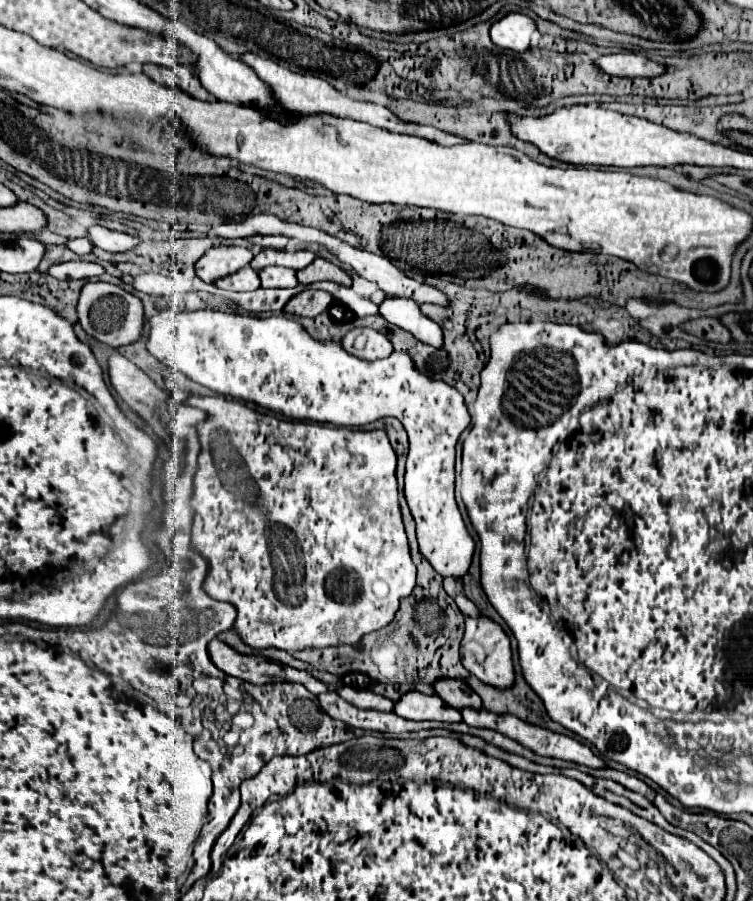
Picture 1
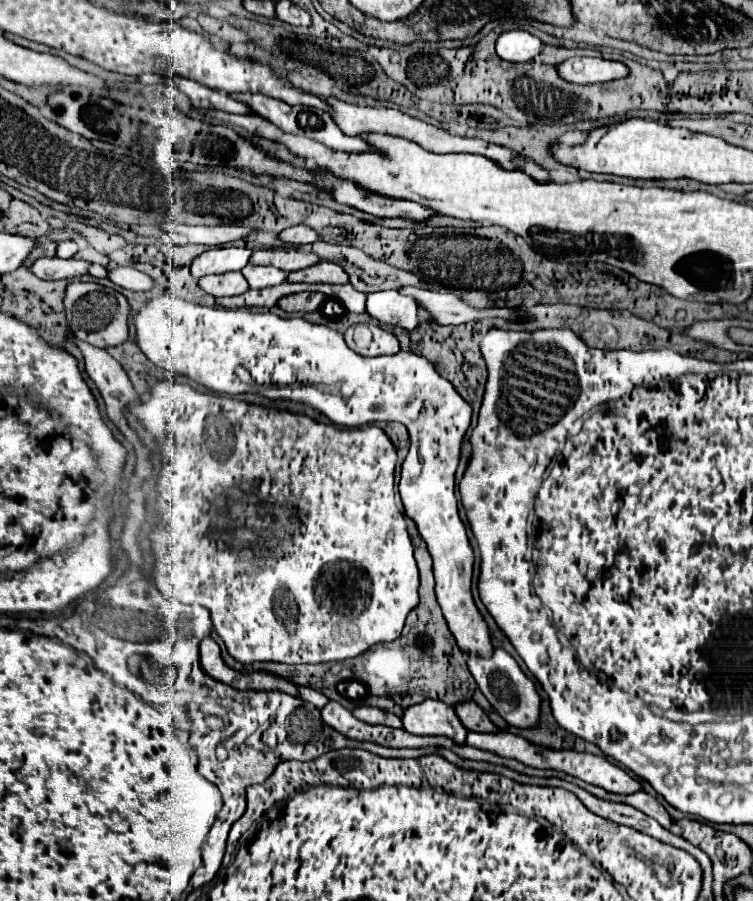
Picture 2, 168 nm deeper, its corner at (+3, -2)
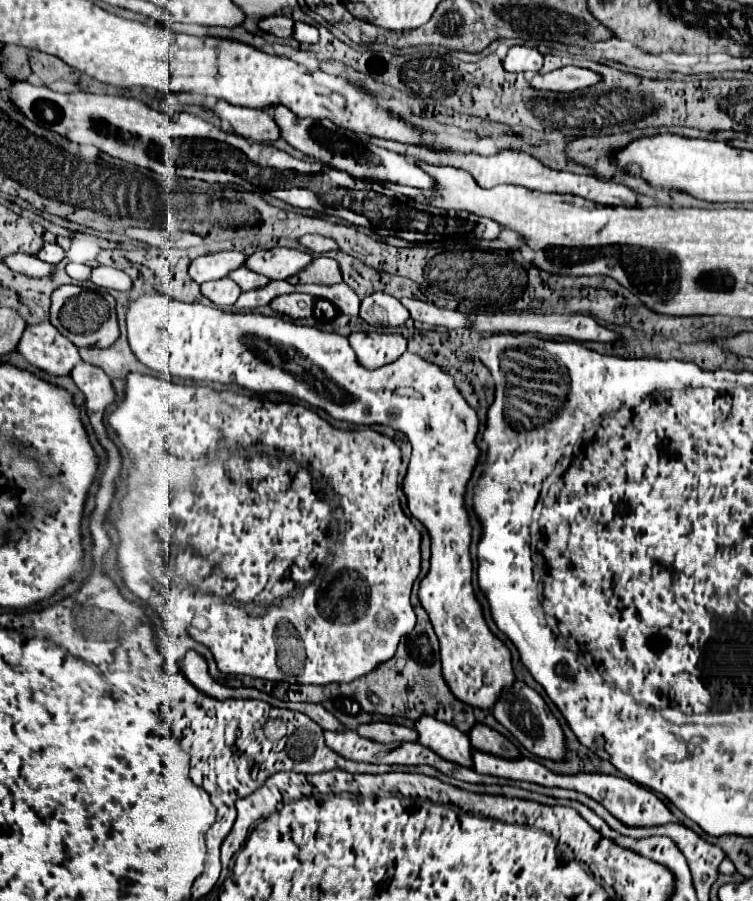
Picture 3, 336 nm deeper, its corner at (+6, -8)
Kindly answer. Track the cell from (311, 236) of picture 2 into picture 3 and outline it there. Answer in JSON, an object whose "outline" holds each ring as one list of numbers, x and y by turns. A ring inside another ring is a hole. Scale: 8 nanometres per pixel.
{"outline":[[314,234,302,236,302,238,300,238,300,244,302,244,304,248,312,250,312,252,318,252,318,254,328,252,328,250,336,250,336,248,338,248,334,240,326,238,326,236,318,236,318,234,316,234,316,236,314,236]]}

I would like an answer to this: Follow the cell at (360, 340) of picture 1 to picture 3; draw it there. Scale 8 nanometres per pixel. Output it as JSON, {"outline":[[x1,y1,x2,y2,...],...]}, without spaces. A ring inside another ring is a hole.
{"outline":[[352,332,348,342,358,356,358,362,366,368,380,368,394,362,406,350,406,340,400,334,378,332]]}

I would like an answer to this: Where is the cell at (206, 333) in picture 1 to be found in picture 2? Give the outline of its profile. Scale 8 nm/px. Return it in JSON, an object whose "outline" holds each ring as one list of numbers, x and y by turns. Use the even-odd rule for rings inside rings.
{"outline":[[165,292,161,296,155,296,153,300,149,300,135,316,133,316,133,324,135,324,135,332,137,332,137,346,141,348,141,352,159,368,163,370,169,370,169,372,175,372,175,374,185,374,187,378,195,380,197,384,203,384,207,386,209,390,213,392,219,392,219,394,243,394,243,392,255,392,255,394,261,394,265,398,271,398,271,400,295,400,295,402,305,402,305,404,311,404,315,410,319,410,321,414,325,414,331,422,339,424,339,426,347,426,347,428,359,428,359,426,365,426,365,424,373,424,373,422,401,422,407,426,409,436,411,436,411,450,408,451,407,458,403,462,403,470,401,470,401,480,399,480,399,494,401,494,401,500,405,504,405,512,407,516,411,516,419,528,419,534,423,536,423,540,427,542,427,548,433,556,433,572,435,572,435,594,437,594,437,602,443,610,443,616,447,620,447,626,453,634,453,638,457,640,457,646,461,648,463,654,477,654,479,658,487,658,491,656,491,652,495,650,493,648,493,642,491,642,491,634,489,634,489,628,487,628,487,622,483,620,483,616,479,614,475,602,473,602,473,596,471,596,471,574,473,574,473,550,469,546,469,540,467,540,467,530,459,518,459,512,457,512,457,496,455,496,455,470,457,470,457,464,459,464,459,458,461,458,461,444,463,444,463,436,467,432,467,428,471,426,471,406,457,394,457,390,453,388,453,384,445,378,441,378,435,370,435,366,419,356,419,354,413,354,413,352,397,352,393,356,377,356,377,358,363,358,359,356,357,352,353,352,345,340,343,340,343,334,339,334,337,330,331,330,329,326,323,326,323,324,313,324,313,322,307,322,303,318,279,318,277,314,271,314,271,312,251,312,247,308,241,308,241,310,229,310,229,308,209,308,209,306,201,306,201,304,195,304,195,302,189,302,189,300,181,300,177,298,175,294,171,292]]}

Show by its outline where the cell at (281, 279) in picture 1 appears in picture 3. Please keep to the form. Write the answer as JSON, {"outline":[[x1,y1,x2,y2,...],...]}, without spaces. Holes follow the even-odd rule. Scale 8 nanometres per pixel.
{"outline":[[242,266,240,270,234,270,228,278,232,278,242,290,254,290,254,288,262,288,270,282,270,278,262,276,262,274,256,274,252,270,248,270,246,266]]}

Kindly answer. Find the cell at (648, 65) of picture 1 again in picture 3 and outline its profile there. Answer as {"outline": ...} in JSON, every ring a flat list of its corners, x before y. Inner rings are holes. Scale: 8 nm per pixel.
{"outline":[[564,66,548,74,536,74,530,84,536,86,538,90,550,90,550,92,574,92,580,88,594,86,602,82,602,74,588,70,588,68,578,68,578,66]]}

